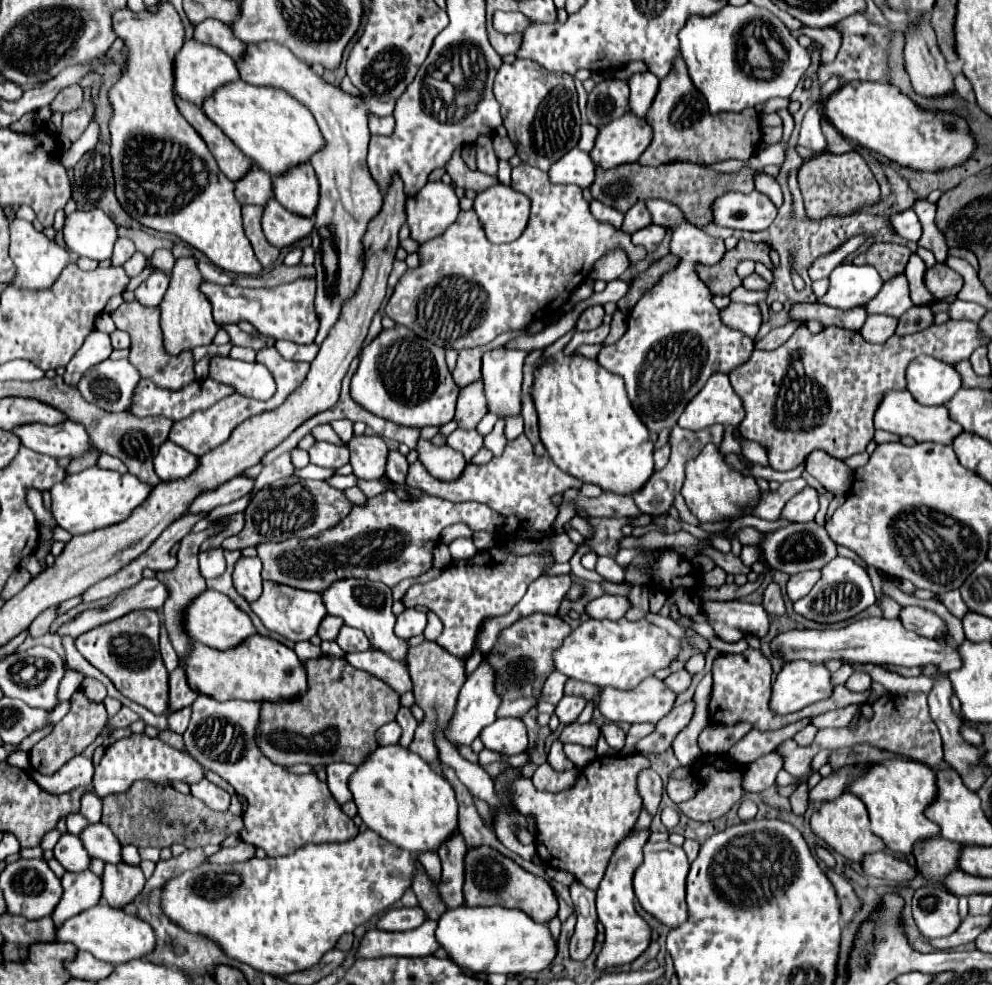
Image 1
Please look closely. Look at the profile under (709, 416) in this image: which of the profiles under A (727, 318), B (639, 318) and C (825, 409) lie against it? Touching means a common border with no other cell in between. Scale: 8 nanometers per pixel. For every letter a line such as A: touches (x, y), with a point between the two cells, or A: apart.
A: apart
B: touches (699, 391)
C: touches (739, 398)

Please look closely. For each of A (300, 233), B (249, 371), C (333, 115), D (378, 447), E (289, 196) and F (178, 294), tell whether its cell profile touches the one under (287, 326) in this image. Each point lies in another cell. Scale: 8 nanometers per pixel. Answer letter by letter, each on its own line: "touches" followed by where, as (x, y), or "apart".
A: apart
B: apart
C: touches (314, 308)
D: apart
E: apart
F: touches (209, 302)

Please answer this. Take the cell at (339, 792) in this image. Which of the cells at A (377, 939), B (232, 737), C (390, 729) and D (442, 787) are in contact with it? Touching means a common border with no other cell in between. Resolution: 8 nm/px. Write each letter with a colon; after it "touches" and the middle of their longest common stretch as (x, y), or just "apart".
A: apart
B: touches (332, 794)
C: apart
D: touches (349, 785)

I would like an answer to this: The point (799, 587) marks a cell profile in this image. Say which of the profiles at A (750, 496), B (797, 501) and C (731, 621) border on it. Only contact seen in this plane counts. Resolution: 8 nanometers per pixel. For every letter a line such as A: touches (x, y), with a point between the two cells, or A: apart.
A: apart
B: apart
C: apart

